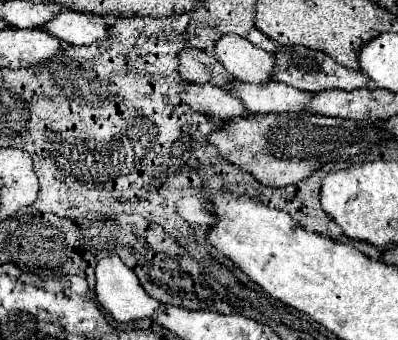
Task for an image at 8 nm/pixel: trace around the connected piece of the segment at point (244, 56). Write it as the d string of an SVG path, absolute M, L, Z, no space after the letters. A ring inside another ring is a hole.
M228 34L216 42L216 58L240 82L266 84L272 82L274 54L256 48L246 38Z

